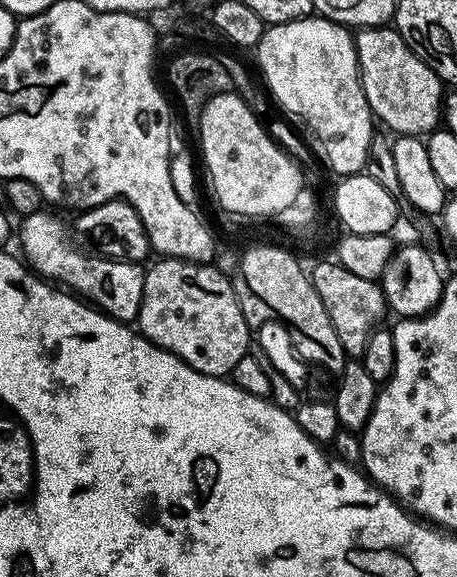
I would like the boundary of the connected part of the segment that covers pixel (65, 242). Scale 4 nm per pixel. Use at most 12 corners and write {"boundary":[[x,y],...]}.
{"boundary":[[47,210],[18,223],[38,275],[115,320],[138,317],[139,264],[78,247]]}

